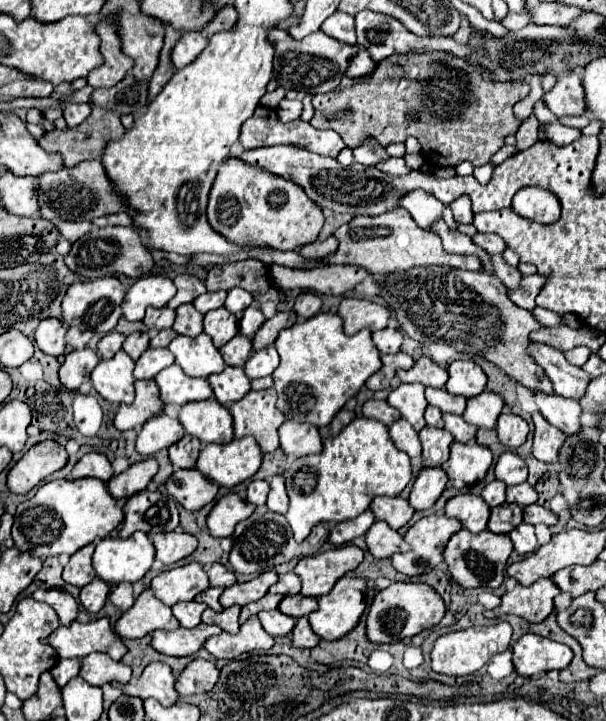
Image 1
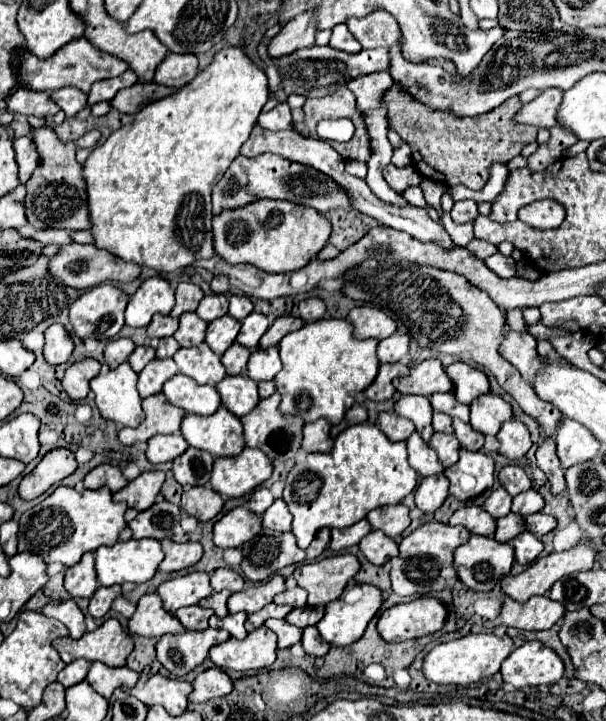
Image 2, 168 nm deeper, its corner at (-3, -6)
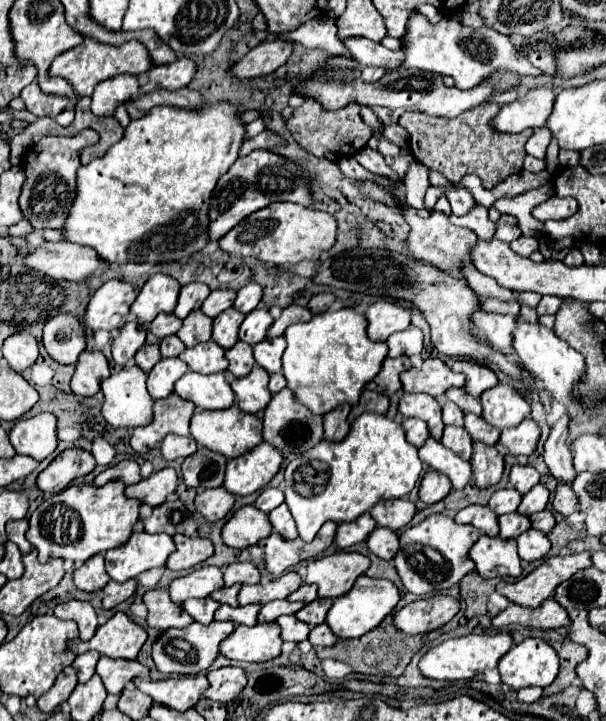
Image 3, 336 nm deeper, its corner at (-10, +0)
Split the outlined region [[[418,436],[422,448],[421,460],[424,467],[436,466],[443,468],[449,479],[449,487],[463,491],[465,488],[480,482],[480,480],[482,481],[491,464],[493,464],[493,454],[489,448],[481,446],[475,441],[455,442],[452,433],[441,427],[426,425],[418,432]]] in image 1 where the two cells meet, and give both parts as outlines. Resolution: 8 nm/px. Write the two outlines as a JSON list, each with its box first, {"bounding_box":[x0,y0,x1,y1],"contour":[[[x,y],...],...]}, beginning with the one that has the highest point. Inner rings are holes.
[{"bounding_box":[418,426,455,467],"contour":[[[424,426],[418,432],[421,443],[421,460],[424,467],[442,467],[449,458],[450,445],[455,442],[450,431],[441,427]]]},{"bounding_box":[441,441,493,491],"contour":[[[475,441],[452,442],[448,460],[441,467],[449,479],[449,487],[463,491],[482,481],[493,464],[493,454]]]}]

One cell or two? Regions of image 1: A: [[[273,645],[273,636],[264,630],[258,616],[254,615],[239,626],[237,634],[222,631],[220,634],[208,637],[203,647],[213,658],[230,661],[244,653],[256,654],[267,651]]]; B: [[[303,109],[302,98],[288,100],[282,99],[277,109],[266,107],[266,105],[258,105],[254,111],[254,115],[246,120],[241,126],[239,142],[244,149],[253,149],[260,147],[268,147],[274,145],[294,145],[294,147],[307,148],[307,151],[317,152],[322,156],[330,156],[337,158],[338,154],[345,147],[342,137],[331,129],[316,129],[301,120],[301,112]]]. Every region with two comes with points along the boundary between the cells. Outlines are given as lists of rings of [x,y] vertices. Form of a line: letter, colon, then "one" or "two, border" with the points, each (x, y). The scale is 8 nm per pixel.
A: one
B: two, border (276, 109), (275, 112), (278, 117), (284, 122), (296, 118), (300, 119)

